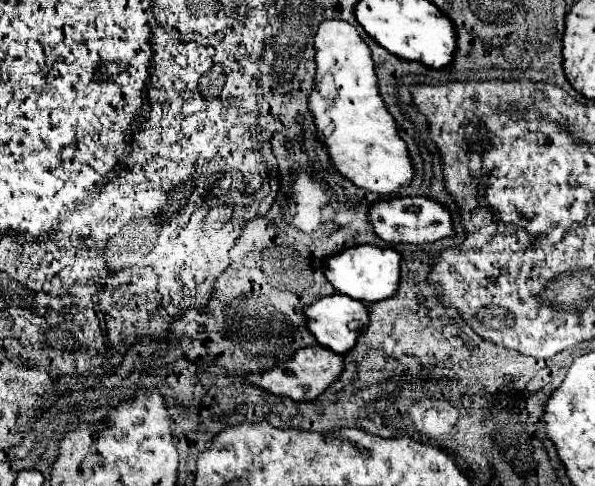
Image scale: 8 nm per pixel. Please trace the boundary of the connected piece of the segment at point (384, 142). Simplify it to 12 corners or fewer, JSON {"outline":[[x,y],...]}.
{"outline":[[323,21],[309,99],[335,169],[393,195],[415,171],[357,29]]}

